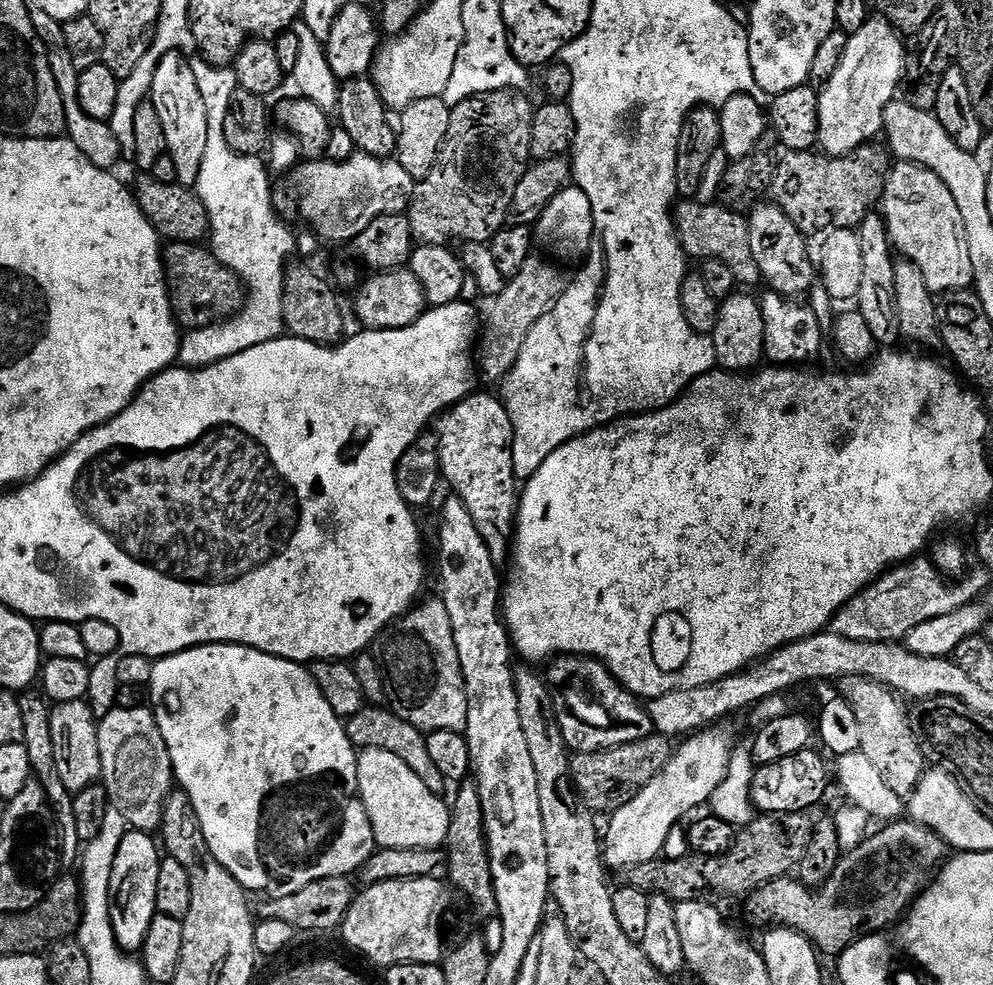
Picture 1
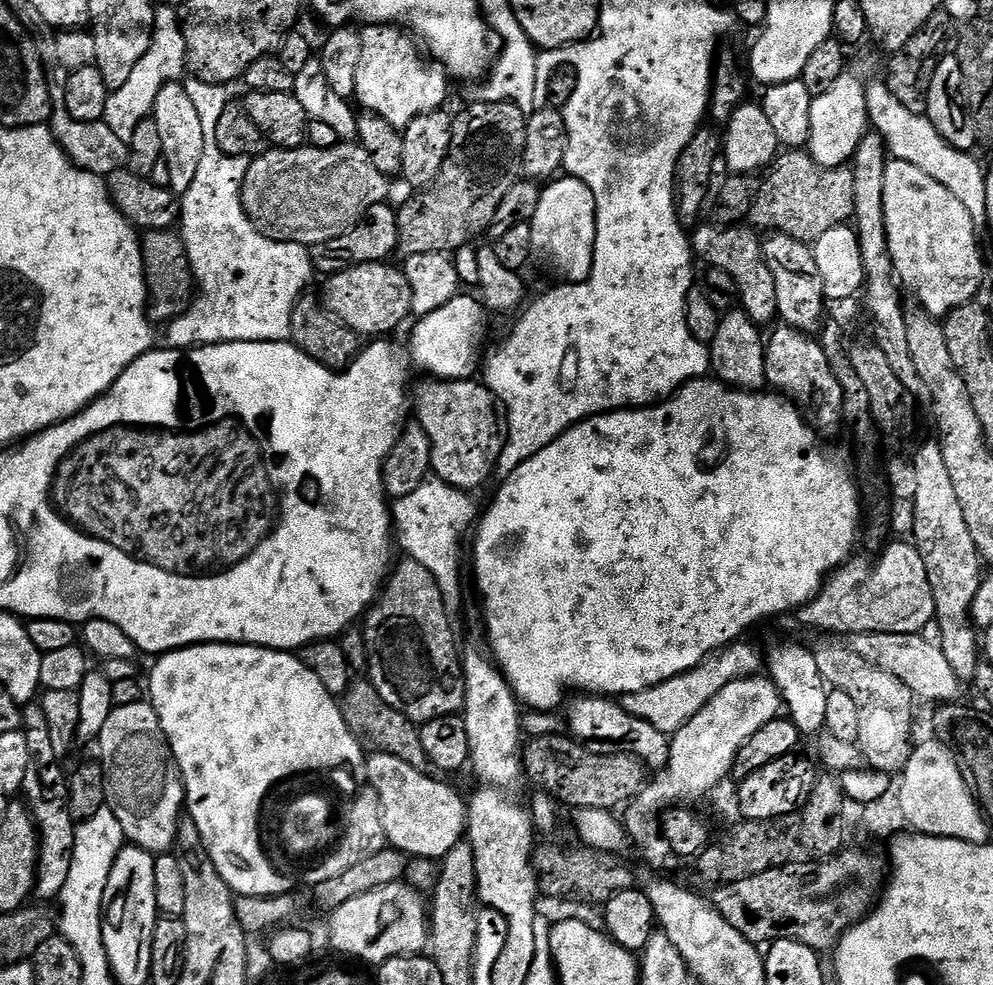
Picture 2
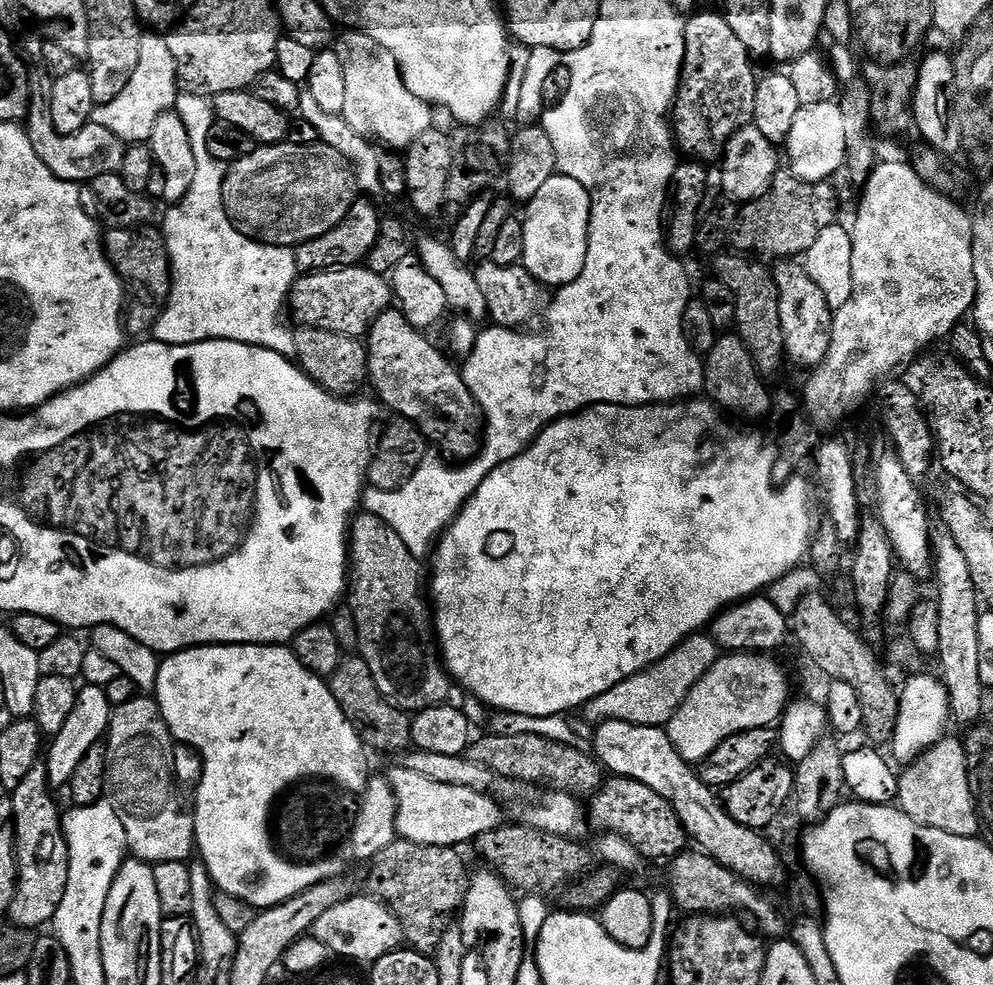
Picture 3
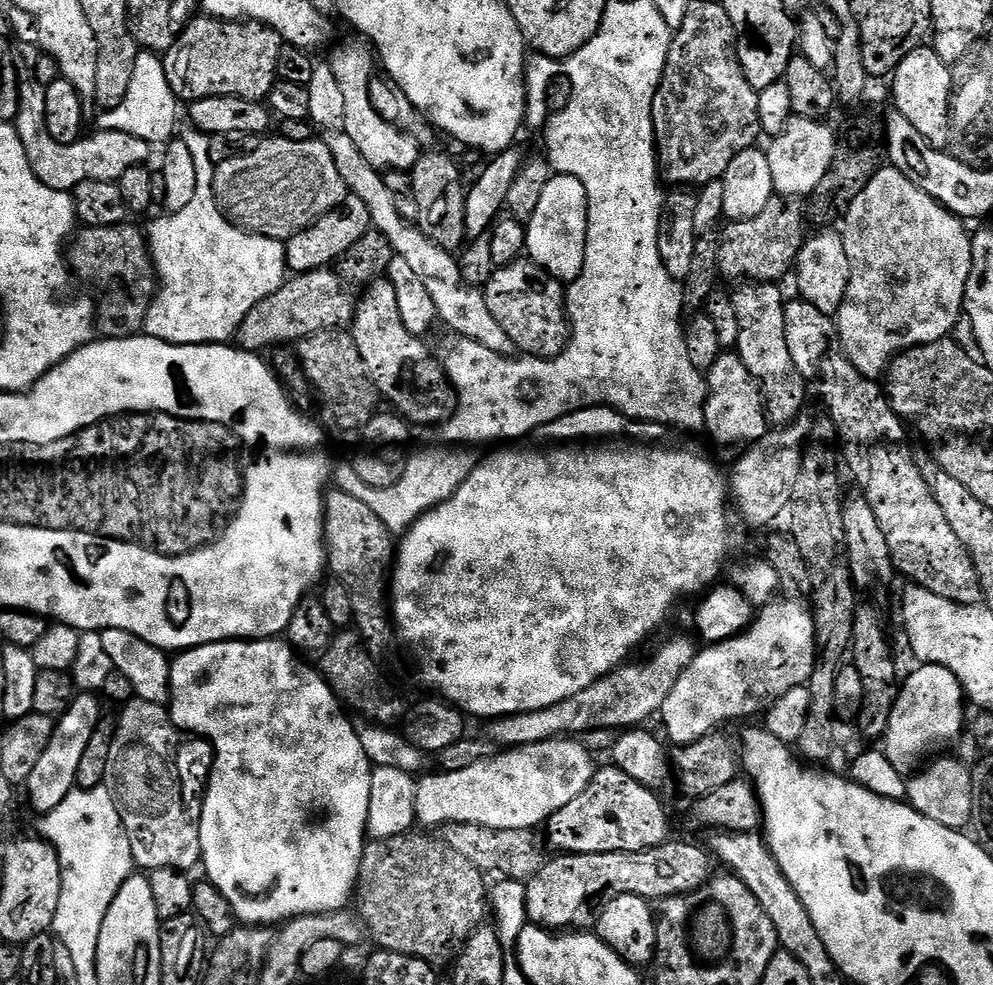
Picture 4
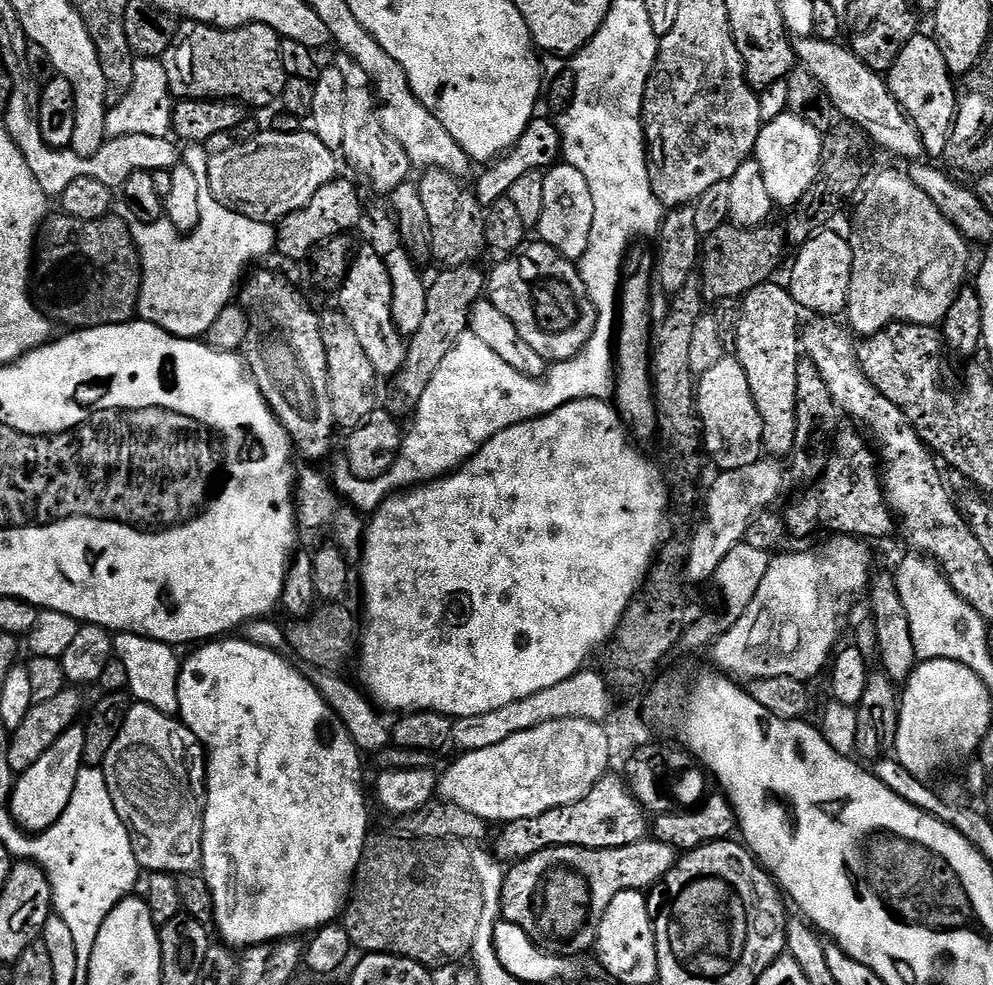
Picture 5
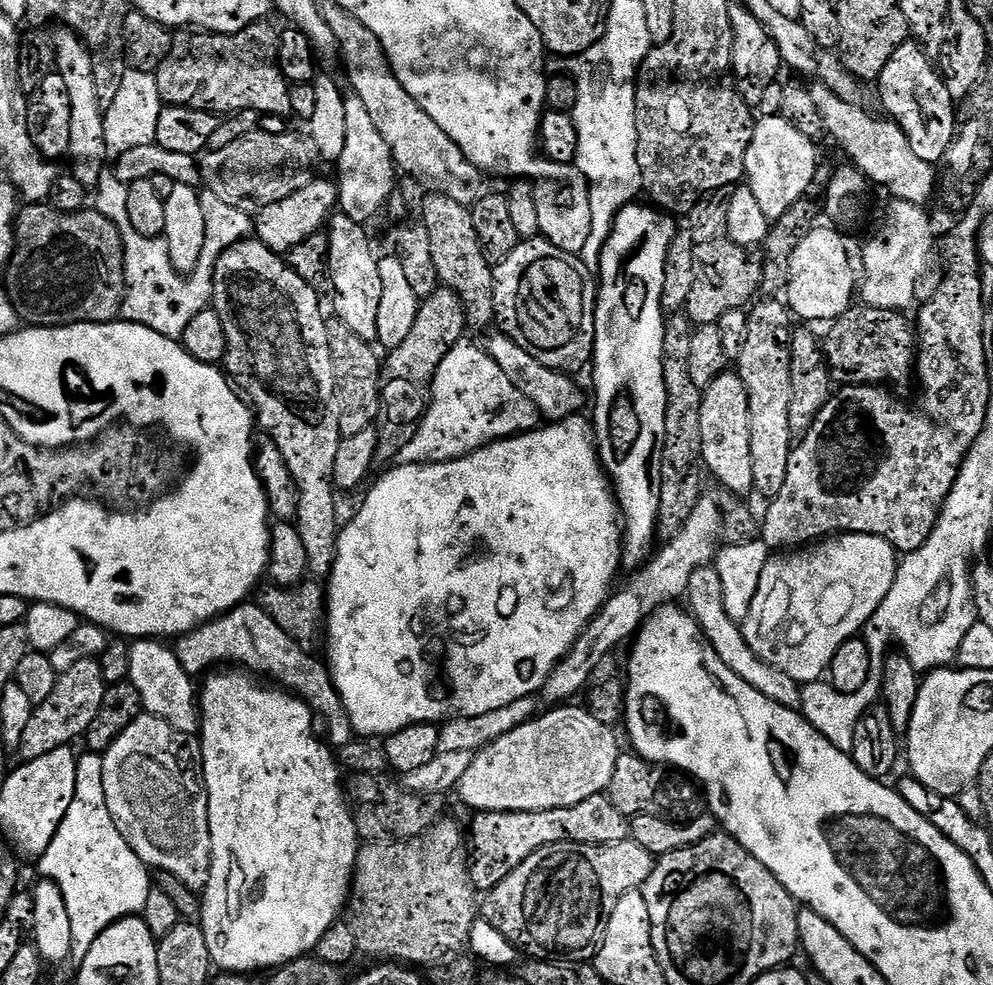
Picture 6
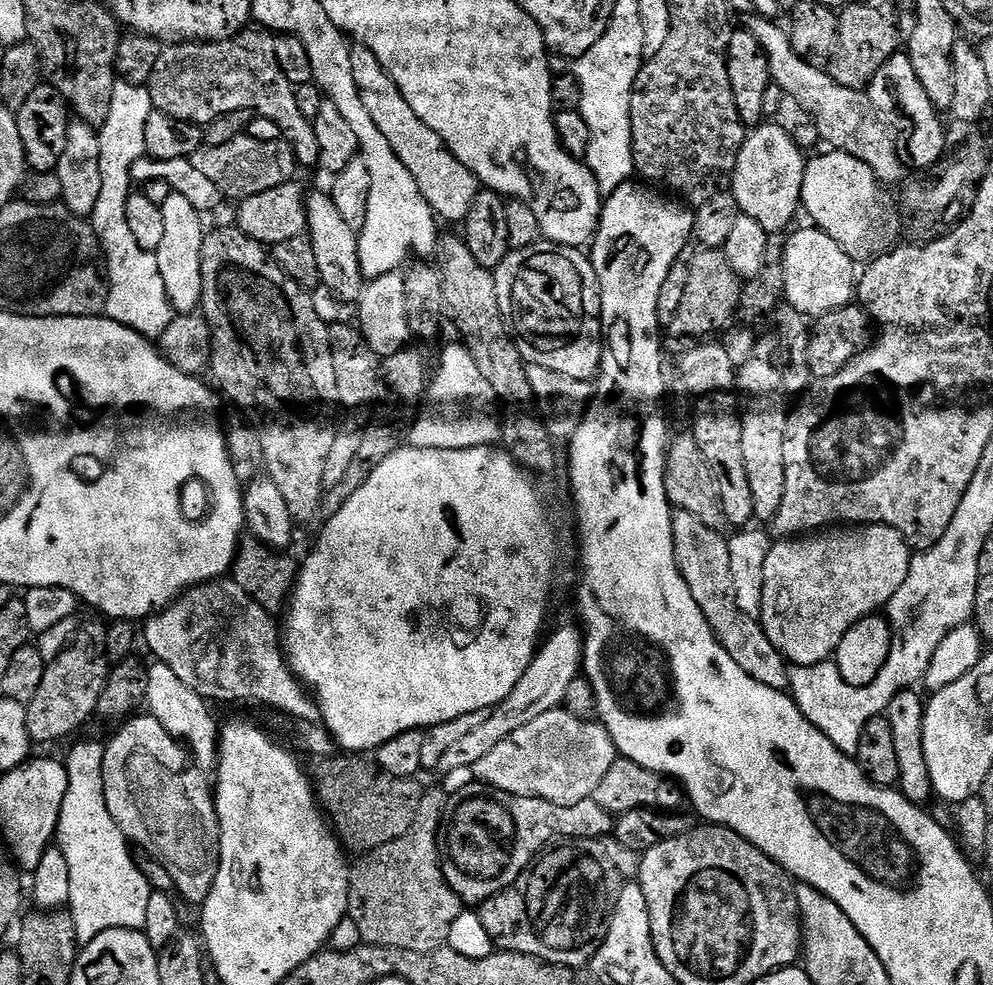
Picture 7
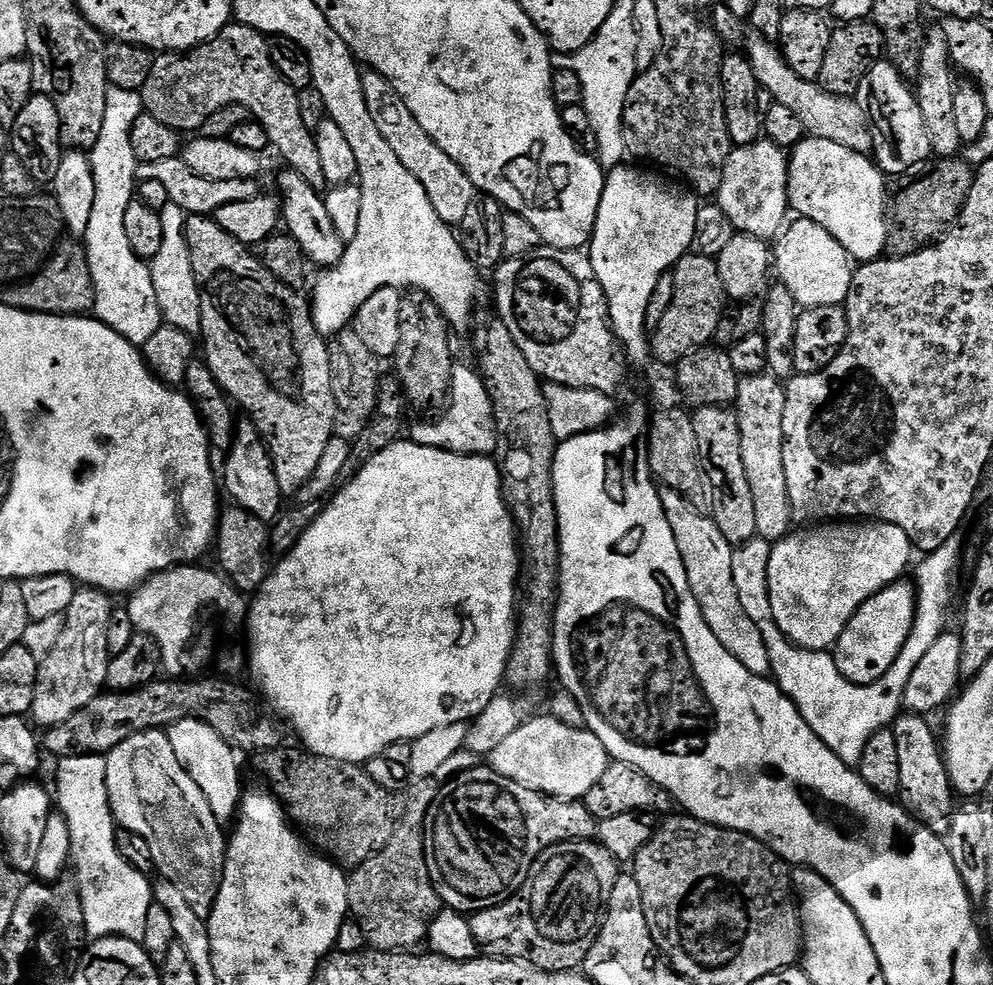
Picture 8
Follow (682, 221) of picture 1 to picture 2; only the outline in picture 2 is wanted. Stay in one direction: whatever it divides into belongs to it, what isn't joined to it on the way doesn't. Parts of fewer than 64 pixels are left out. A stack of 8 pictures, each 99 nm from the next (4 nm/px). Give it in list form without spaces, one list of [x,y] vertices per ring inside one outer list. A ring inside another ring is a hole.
[[[711,222],[704,223],[701,223],[695,229],[697,232],[693,231],[690,236],[695,259],[705,260],[708,268],[722,270],[722,274],[730,274],[730,278],[734,278],[738,304],[742,311],[759,326],[766,326],[768,323],[771,325],[778,316],[778,298],[774,276],[770,274],[764,261],[761,237],[756,237],[757,233],[748,226],[717,226]]]

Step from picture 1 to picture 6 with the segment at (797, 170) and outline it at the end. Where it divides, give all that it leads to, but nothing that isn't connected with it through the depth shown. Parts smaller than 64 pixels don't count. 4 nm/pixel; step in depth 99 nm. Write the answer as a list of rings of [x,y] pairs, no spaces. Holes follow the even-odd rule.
[[[717,238],[697,244],[694,250],[694,287],[690,289],[686,309],[688,319],[696,326],[719,324],[729,314],[747,309],[757,299],[763,273],[761,257],[733,240]]]

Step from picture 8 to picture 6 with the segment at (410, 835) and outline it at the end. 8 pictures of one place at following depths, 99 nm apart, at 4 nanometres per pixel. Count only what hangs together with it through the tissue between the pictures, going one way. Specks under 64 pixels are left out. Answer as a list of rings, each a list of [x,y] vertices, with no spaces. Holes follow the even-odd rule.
[[[441,818],[436,821],[436,823],[432,824],[423,832],[422,834],[418,834],[417,836],[411,836],[408,840],[374,840],[368,843],[365,843],[363,847],[361,847],[360,851],[356,854],[356,869],[352,871],[352,886],[350,889],[350,895],[346,901],[346,919],[348,925],[350,926],[350,930],[354,930],[354,938],[358,942],[358,946],[360,947],[360,952],[363,955],[368,956],[380,956],[376,958],[387,958],[392,962],[403,962],[408,966],[420,966],[416,964],[428,964],[427,966],[435,966],[441,962],[447,961],[449,958],[455,957],[457,953],[461,951],[469,943],[471,938],[471,928],[474,926],[476,920],[478,919],[478,896],[476,900],[476,895],[478,895],[478,889],[475,884],[472,883],[472,876],[468,872],[468,861],[470,859],[470,853],[466,847],[466,836],[462,831],[460,832],[460,828],[455,824],[454,821],[448,820],[449,818]]]

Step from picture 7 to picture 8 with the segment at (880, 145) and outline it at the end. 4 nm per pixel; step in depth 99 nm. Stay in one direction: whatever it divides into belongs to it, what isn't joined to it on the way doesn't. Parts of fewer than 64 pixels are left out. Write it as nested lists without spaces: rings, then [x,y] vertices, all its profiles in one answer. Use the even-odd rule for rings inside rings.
[[[722,2],[717,3],[715,8],[716,5],[710,12],[712,29],[720,35],[725,45],[732,44],[728,46],[743,52],[748,57],[750,66],[754,66],[754,74],[758,78],[760,87],[770,90],[775,103],[789,107],[790,110],[794,110],[794,114],[798,114],[798,118],[802,118],[805,133],[840,143],[856,152],[871,153],[870,125],[864,113],[858,110],[855,99],[835,96],[823,91],[819,83],[798,78],[798,74],[794,74],[794,70],[790,70],[790,66],[784,61],[779,47],[773,41],[767,40],[757,28],[752,27],[745,17],[734,14],[734,10],[730,10]]]

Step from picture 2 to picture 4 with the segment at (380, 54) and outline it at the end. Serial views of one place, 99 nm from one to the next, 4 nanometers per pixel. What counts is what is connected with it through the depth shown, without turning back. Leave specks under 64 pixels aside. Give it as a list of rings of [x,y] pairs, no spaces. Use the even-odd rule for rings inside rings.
[[[363,39],[344,40],[333,43],[330,48],[332,57],[326,62],[334,70],[334,78],[338,78],[338,86],[346,98],[346,118],[342,131],[349,136],[363,158],[370,166],[377,170],[391,170],[393,172],[407,172],[416,165],[422,154],[422,146],[414,139],[410,132],[397,128],[395,124],[384,120],[382,114],[374,106],[372,97],[372,71],[378,68],[378,60],[374,55],[371,43]]]

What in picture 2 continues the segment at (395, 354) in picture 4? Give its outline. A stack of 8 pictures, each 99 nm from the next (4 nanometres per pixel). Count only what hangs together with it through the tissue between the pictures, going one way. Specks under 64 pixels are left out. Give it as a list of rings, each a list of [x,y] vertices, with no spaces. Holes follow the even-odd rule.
[[[424,378],[416,388],[414,420],[430,438],[435,479],[472,494],[491,478],[492,472],[494,476],[502,447],[502,416],[487,384],[476,378]]]

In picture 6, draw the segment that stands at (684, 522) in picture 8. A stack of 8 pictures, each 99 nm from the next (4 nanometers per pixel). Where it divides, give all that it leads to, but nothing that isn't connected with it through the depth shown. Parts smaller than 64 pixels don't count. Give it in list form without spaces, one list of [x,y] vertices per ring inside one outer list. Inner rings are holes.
[[[703,566],[694,570],[694,574],[690,574],[687,600],[687,607],[699,624],[704,639],[710,642],[710,646],[714,646],[718,658],[722,658],[722,662],[726,662],[726,666],[730,666],[730,670],[734,670],[734,674],[742,678],[742,682],[750,682],[750,686],[754,686],[758,694],[766,694],[766,698],[782,706],[799,709],[801,685],[797,684],[794,678],[790,678],[790,674],[782,674],[782,670],[772,667],[767,660],[758,658],[758,654],[750,650],[743,627],[737,621],[735,624],[732,621],[735,620],[733,613],[726,610],[726,602],[722,598],[722,578],[719,577],[719,570],[715,566]]]

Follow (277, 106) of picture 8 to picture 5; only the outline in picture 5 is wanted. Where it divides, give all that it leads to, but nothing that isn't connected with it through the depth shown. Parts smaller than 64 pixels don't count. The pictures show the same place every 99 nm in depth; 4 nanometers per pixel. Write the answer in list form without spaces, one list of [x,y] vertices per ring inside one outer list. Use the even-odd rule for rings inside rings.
[[[184,22],[176,29],[174,42],[165,50],[162,63],[168,91],[181,100],[235,100],[241,105],[268,104],[279,97],[286,79],[280,61],[281,36],[265,24],[244,24],[240,28],[217,28],[210,23]]]

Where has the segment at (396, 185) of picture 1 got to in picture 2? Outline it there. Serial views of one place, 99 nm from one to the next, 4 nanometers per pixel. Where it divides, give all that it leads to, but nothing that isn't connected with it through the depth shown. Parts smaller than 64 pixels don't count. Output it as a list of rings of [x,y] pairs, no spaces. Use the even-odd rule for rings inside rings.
[[[336,142],[333,148],[278,148],[266,150],[255,157],[240,184],[242,206],[250,222],[266,238],[277,242],[290,242],[315,246],[330,242],[350,231],[370,210],[370,206],[385,203],[388,197],[389,177],[374,166],[370,154],[356,142]]]

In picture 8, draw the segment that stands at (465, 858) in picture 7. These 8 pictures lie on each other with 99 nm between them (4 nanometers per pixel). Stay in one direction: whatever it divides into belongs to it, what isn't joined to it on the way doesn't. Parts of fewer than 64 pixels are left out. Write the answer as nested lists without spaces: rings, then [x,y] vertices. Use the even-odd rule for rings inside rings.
[[[491,766],[484,768],[468,768],[465,772],[454,777],[449,784],[445,783],[440,789],[438,798],[432,804],[432,808],[428,811],[428,821],[426,822],[426,862],[430,870],[430,878],[432,885],[436,888],[437,894],[441,901],[453,912],[461,914],[471,914],[480,912],[483,908],[493,908],[515,896],[528,877],[532,874],[532,868],[536,861],[550,846],[561,844],[567,840],[591,840],[595,837],[597,821],[590,814],[590,810],[586,810],[586,806],[580,800],[559,800],[556,796],[545,796],[543,792],[536,792],[532,788],[522,786],[518,782],[514,782],[510,778],[506,778],[502,774],[498,774]]]

